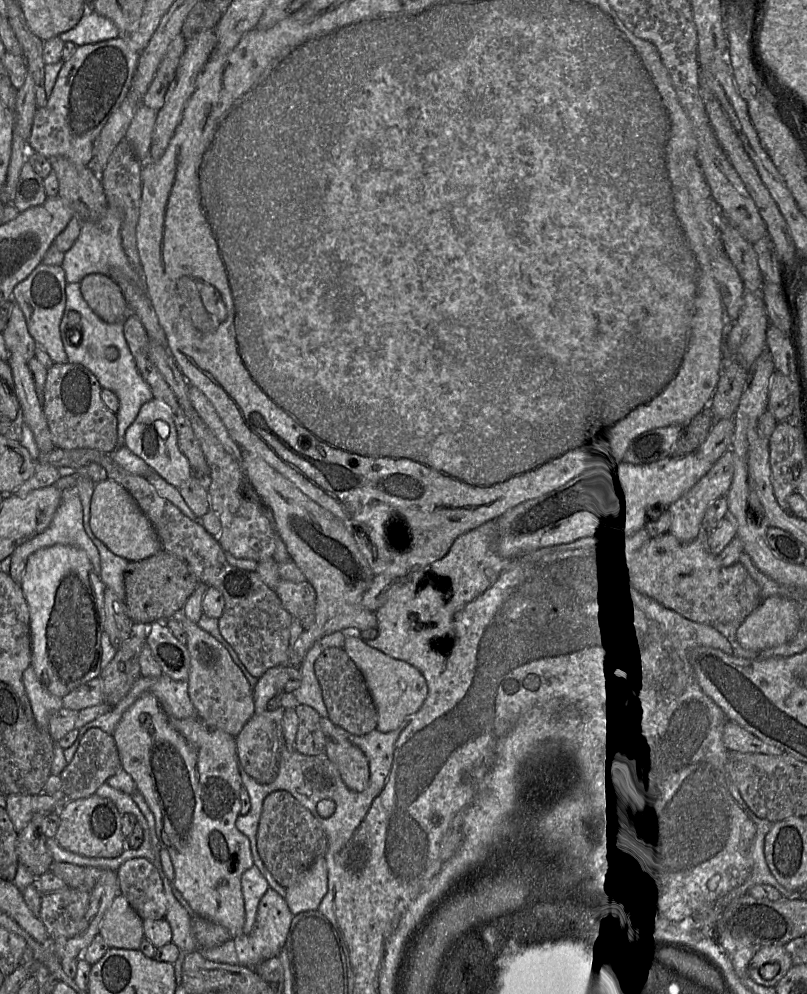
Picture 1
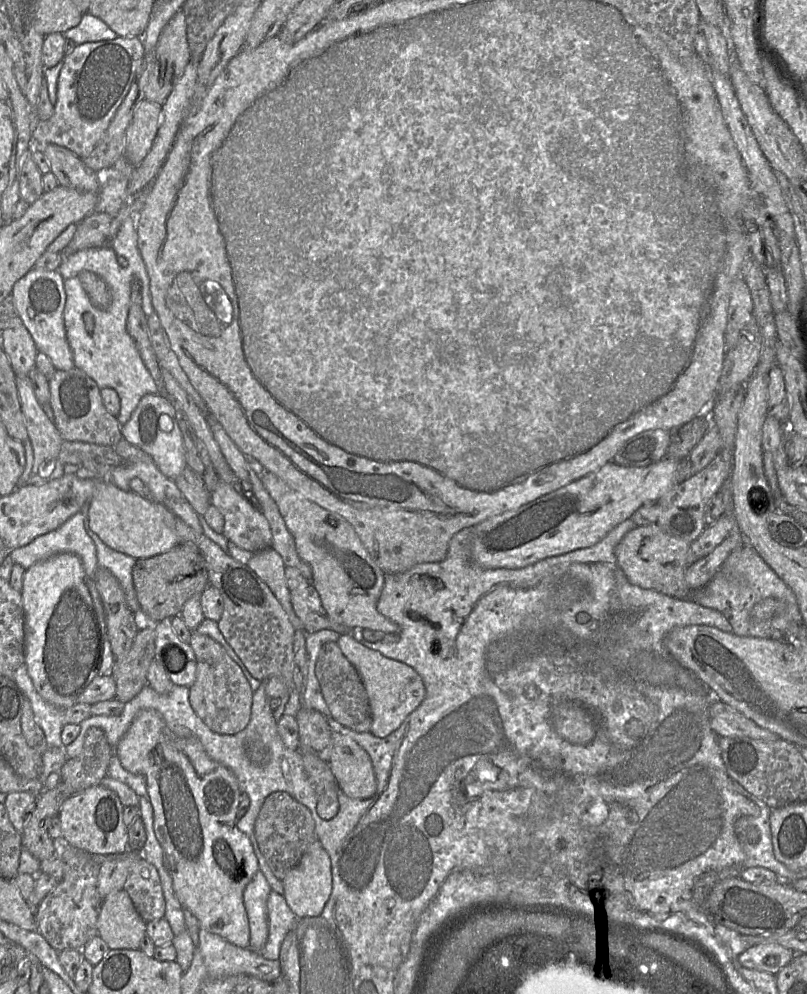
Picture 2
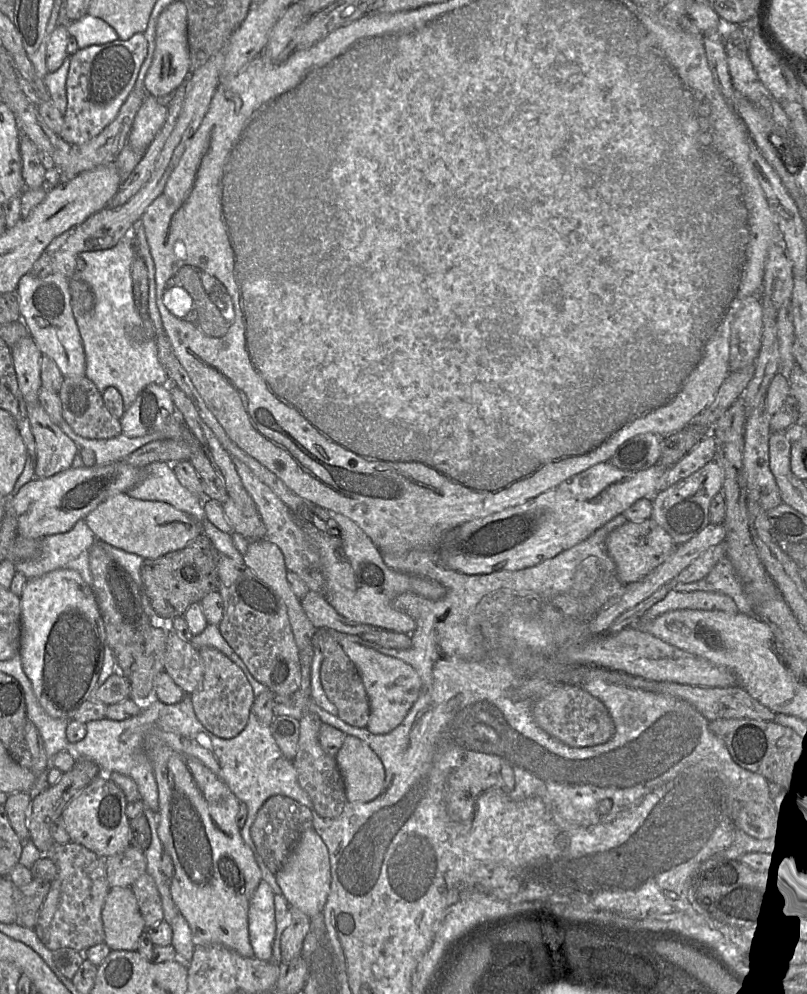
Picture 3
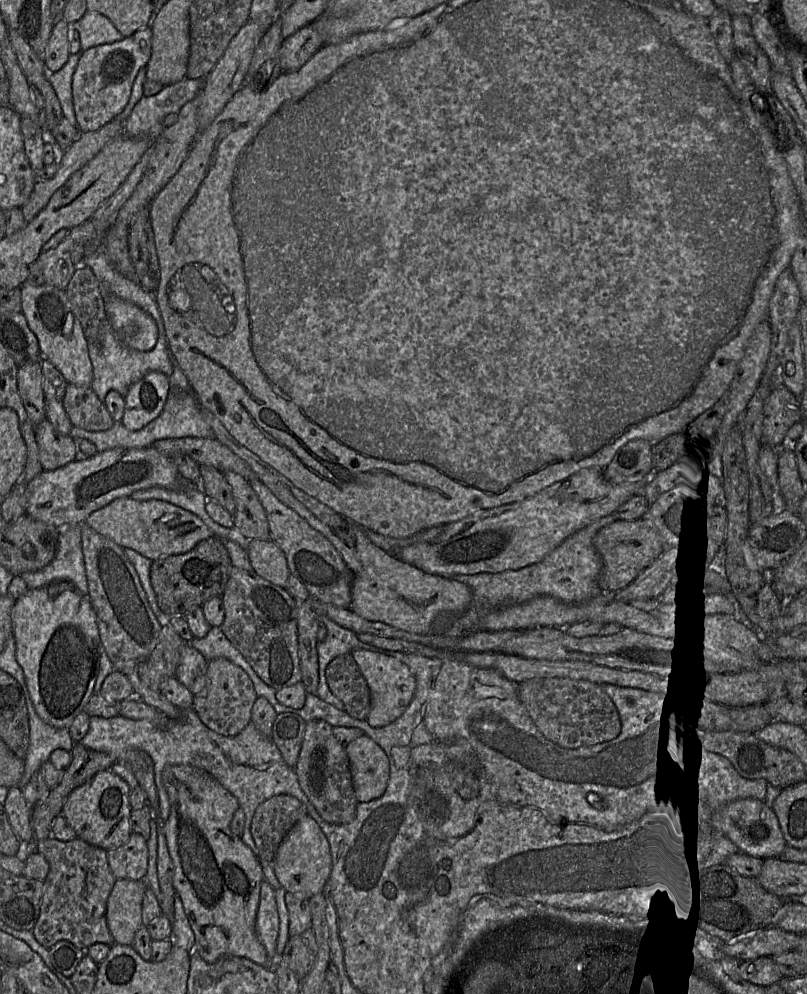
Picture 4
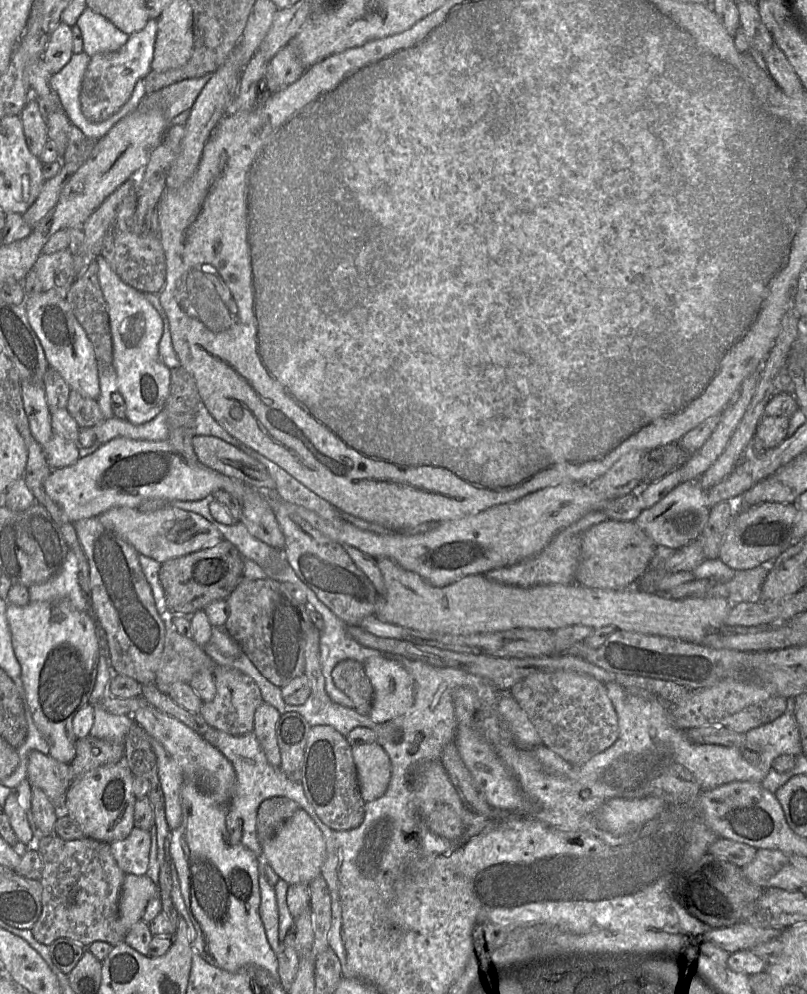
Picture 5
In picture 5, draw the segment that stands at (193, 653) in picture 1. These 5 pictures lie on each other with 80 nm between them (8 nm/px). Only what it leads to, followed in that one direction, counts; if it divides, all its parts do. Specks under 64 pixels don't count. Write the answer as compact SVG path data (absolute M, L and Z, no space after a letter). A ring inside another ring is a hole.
M224 666L213 669L216 694L212 701L202 704L199 713L206 723L219 731L232 736L241 736L253 731L254 714L264 702L254 681L246 674Z

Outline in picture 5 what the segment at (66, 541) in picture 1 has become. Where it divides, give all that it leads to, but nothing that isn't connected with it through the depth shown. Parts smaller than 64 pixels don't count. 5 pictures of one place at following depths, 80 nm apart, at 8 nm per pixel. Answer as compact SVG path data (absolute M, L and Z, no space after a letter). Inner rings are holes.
M69 550L56 576L45 583L28 587L30 601L53 603L65 600L79 611L90 611L90 601L80 587L78 573L78 559Z

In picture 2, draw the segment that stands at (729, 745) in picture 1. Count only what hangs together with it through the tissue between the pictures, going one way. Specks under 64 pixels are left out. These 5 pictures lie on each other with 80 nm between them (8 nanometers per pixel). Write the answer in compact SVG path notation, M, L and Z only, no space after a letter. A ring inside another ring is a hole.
M713 699L710 705L711 728L722 737L749 737L761 741L774 739L774 733L760 728L731 706Z

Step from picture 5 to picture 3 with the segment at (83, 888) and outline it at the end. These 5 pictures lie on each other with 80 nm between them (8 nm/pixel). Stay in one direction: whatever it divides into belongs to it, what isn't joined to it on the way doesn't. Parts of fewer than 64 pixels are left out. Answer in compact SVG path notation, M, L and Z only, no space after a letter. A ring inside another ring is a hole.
M72 841L54 844L43 856L49 857L57 866L57 877L41 906L34 928L38 938L51 952L71 948L85 952L90 947L103 943L105 933L102 909L111 889L106 872L106 858Z

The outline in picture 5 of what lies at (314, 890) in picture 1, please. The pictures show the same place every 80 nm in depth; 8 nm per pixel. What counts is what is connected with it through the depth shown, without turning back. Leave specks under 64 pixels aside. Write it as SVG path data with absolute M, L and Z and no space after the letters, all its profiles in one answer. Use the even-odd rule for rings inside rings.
M299 808L266 842L261 849L263 863L269 864L278 877L289 885L309 885L321 875L326 857L326 842L321 830L312 818Z

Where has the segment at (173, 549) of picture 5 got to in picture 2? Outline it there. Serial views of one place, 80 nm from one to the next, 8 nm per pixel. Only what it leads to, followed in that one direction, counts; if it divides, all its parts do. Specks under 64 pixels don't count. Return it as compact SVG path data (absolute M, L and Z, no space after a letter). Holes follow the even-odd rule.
M109 479L98 483L89 508L89 526L107 546L135 559L151 558L179 545L176 516L164 504L118 488Z

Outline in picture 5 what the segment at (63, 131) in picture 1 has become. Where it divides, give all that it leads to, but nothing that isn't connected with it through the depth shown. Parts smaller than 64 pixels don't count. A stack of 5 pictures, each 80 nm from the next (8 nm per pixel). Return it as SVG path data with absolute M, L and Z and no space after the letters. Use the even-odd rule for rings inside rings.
M150 18L145 27L129 36L118 51L100 53L91 57L85 70L80 106L83 115L93 123L102 122L118 112L129 100L136 83L144 79L151 69L157 35L157 19Z

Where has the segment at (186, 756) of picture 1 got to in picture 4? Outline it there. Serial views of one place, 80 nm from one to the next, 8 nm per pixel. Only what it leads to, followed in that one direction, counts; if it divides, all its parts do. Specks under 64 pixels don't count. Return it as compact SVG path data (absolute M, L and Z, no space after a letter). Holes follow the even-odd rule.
M191 765L166 766L162 772L162 781L170 803L170 815L164 823L164 833L174 866L173 887L182 901L195 935L193 951L210 964L225 956L235 956L270 968L266 950L255 930L260 885L263 880L261 863L230 828L232 817L239 808L237 799L208 772Z

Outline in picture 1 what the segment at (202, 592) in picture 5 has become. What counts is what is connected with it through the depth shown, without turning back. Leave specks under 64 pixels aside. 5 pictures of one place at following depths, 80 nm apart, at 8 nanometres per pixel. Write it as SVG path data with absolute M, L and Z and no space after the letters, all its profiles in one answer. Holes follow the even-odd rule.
M161 550L149 558L129 561L124 572L124 602L128 615L135 623L166 621L181 614L184 604L198 584L198 579L187 563L169 552Z

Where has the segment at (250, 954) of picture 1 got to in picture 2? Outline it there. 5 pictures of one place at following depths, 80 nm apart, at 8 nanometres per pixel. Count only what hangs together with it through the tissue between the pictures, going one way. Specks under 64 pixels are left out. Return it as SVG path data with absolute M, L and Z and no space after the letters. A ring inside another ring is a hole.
M271 891L267 900L268 938L259 953L267 960L279 960L280 948L288 932L295 928L298 918L290 910L283 895Z

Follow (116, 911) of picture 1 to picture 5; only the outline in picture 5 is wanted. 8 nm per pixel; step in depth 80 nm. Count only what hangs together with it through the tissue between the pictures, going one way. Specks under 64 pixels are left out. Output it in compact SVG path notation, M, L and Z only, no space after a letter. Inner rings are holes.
M125 875L119 900L119 918L127 932L143 920L148 902L155 897L159 897L159 887L147 875Z

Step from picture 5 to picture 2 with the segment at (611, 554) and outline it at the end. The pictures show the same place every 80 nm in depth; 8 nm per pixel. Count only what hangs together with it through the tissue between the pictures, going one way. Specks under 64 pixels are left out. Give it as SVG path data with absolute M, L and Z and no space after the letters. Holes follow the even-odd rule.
M658 524L636 526L616 547L617 565L627 580L635 586L681 600L692 600L695 589L685 582L685 572L690 565L691 543L667 534Z

